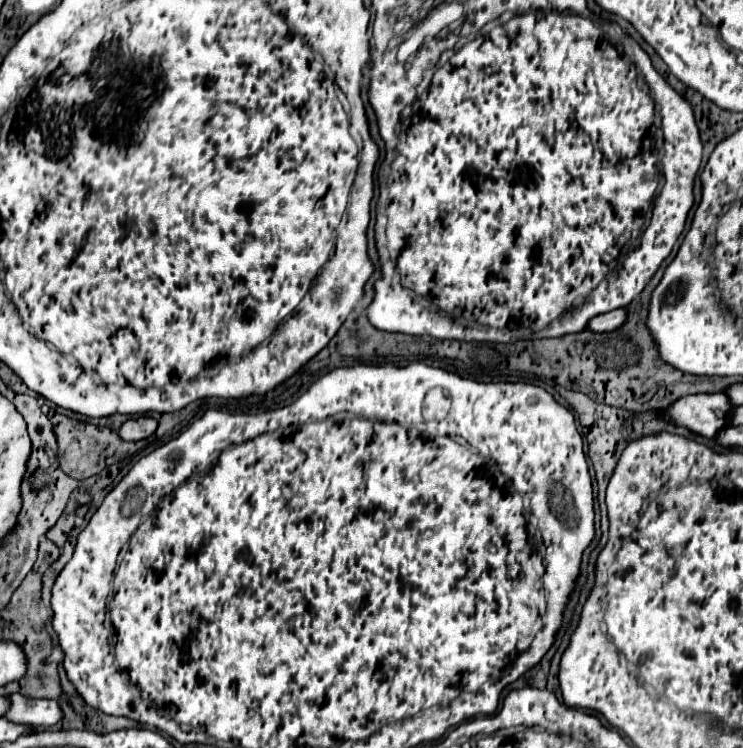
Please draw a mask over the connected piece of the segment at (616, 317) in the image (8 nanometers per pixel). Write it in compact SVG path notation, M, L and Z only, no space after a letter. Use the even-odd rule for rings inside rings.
M613 309L609 313L601 313L601 315L593 317L593 319L589 319L587 329L589 331L613 331L623 321L625 321L625 311L623 309Z

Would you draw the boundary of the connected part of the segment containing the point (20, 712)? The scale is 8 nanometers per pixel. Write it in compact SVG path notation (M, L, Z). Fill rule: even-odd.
M21 693L7 695L9 699L9 715L3 715L5 719L21 725L33 725L33 727L51 727L61 721L63 713L53 699L33 699L25 697Z

